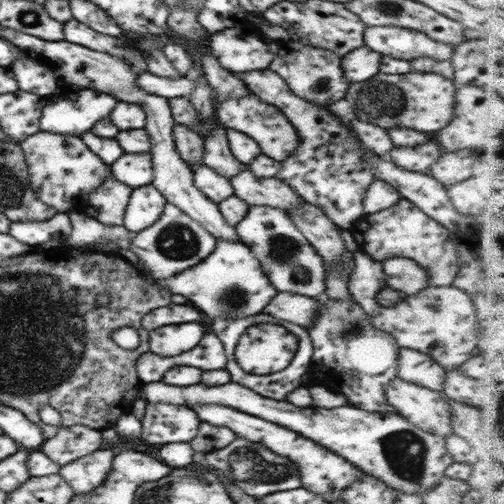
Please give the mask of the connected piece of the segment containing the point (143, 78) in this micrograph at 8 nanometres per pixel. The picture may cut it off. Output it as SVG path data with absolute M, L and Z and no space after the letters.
M148 71L140 73L136 83L138 83L140 89L167 99L186 97L198 86L198 81L192 81L184 75L176 79L170 79L156 76Z

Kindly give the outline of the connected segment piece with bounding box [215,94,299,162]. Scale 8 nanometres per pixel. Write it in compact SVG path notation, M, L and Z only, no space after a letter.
M256 94L240 97L238 99L226 99L225 101L216 101L215 118L219 125L226 129L236 130L253 138L258 144L261 154L268 156L278 162L283 162L289 158L298 145L298 132L293 124L282 114L278 108L272 104L262 102Z

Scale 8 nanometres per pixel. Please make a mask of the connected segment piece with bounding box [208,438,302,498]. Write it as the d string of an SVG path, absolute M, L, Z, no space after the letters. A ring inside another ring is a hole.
M236 438L224 450L210 452L208 454L208 464L214 466L214 468L220 468L224 472L232 472L234 478L238 478L238 480L232 480L234 485L238 485L238 487L244 489L244 492L257 498L262 498L268 493L302 487L300 469L296 467L296 463L282 455L274 454L274 451L268 450L268 447L262 445L262 443L248 442L244 438ZM264 460L270 462L270 468L260 468L260 464L264 464Z

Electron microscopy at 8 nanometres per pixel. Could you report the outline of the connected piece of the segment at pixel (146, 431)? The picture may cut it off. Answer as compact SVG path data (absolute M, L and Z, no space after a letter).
M148 402L142 420L142 438L150 444L190 442L198 432L200 420L194 410L186 406Z

